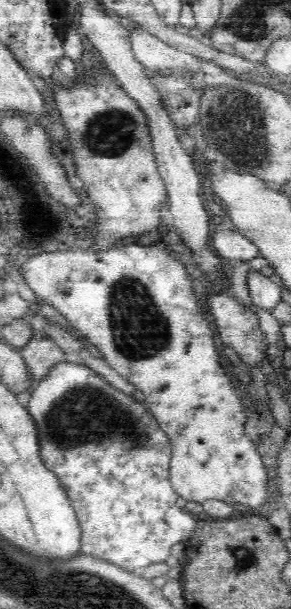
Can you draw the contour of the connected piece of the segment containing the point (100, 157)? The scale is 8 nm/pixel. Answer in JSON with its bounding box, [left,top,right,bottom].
[56,70,169,250]

